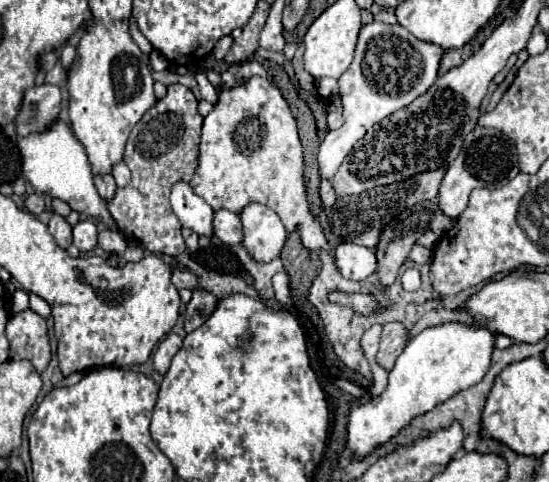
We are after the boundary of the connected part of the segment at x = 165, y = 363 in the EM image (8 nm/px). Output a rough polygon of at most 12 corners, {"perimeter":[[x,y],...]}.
{"perimeter":[[169,332],[153,354],[159,374],[169,370],[173,356],[181,350],[183,338]]}

